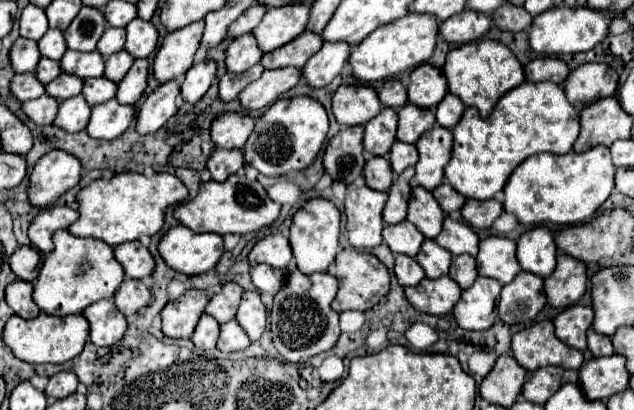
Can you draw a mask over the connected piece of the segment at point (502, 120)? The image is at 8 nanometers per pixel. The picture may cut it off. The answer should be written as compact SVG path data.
M524 82L508 90L486 120L480 118L478 110L466 108L452 134L454 148L452 160L444 168L446 180L466 198L488 200L504 188L514 168L528 156L540 152L568 154L580 134L580 118L558 84Z

